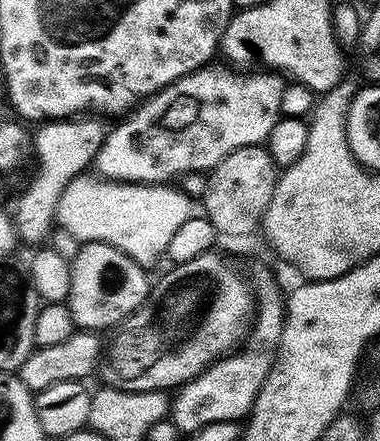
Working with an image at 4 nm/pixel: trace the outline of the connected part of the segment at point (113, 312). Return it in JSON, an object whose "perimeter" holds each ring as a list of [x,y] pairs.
{"perimeter":[[[87,241],[80,244],[77,255],[70,263],[69,295],[65,304],[73,315],[73,323],[80,330],[114,330],[122,321],[133,316],[153,292],[152,278],[147,278],[148,270],[138,265],[125,251],[107,242]]]}

